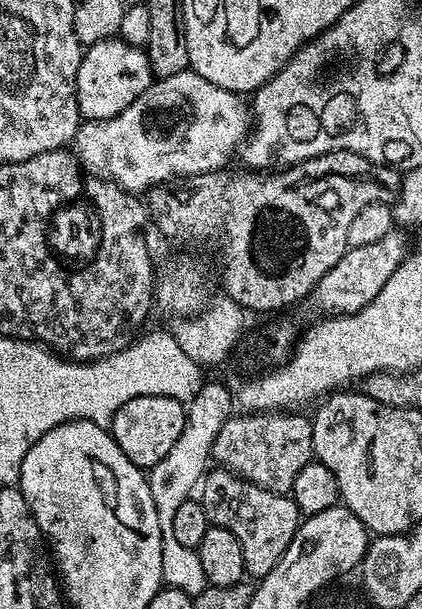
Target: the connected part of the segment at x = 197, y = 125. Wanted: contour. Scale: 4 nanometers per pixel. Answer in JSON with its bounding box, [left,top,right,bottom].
[74,70,250,194]

